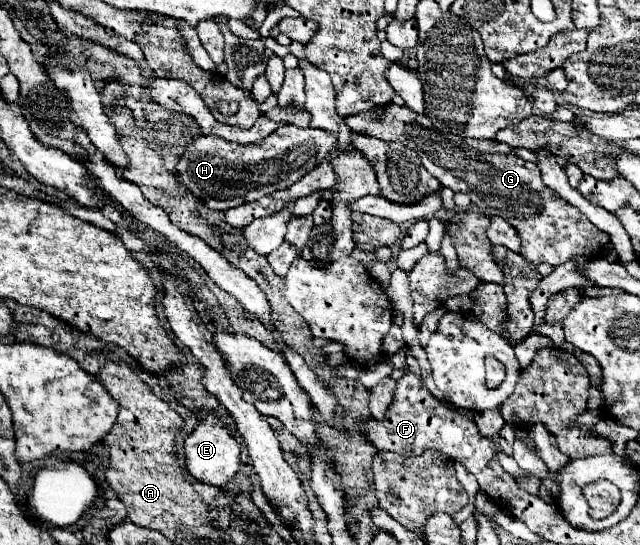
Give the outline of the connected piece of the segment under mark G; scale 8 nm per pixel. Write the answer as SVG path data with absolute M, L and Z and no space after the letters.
M376 106L344 118L344 124L352 132L402 142L404 146L412 148L420 156L428 172L442 182L442 186L468 194L472 198L472 204L476 204L482 212L508 220L522 236L520 254L536 266L542 262L558 266L564 264L570 256L582 254L600 258L610 244L606 232L598 230L578 208L570 206L542 182L540 168L534 162L526 162L512 154L478 152L468 146L462 136L434 128L428 116L418 116L406 106Z

